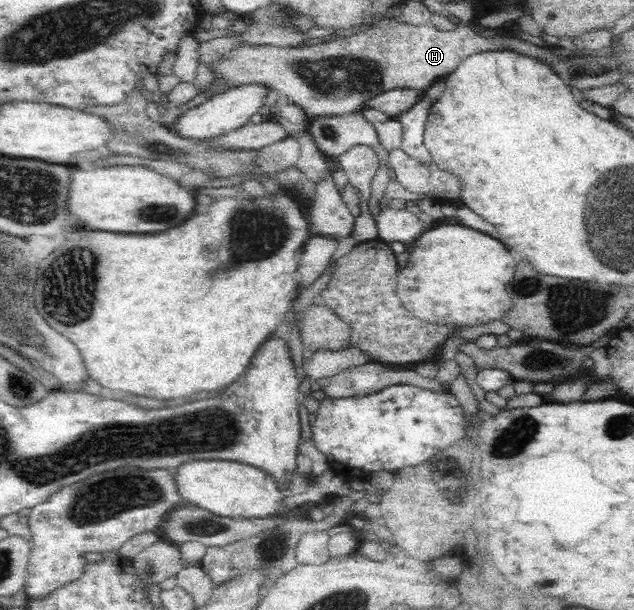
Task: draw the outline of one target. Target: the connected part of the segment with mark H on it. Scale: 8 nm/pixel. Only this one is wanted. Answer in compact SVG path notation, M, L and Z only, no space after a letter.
M382 19L378 24L369 25L359 33L353 33L349 37L327 40L323 44L295 49L295 47L275 45L250 45L238 41L233 49L226 53L225 57L217 57L210 65L212 73L211 83L207 83L201 92L188 104L182 105L179 116L189 108L195 108L212 98L215 93L213 83L219 81L223 87L239 87L248 83L262 83L268 85L281 95L285 95L288 101L302 107L309 122L321 115L345 115L358 111L366 101L375 95L389 91L396 87L413 87L425 92L436 81L453 73L461 61L468 59L475 53L487 51L502 51L500 44L494 43L473 29L472 26L457 24L455 29L445 31L430 23L413 25L402 20Z

